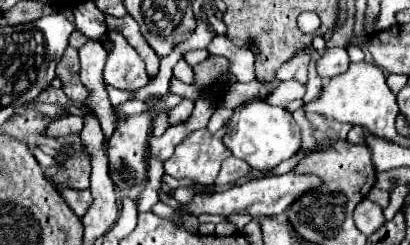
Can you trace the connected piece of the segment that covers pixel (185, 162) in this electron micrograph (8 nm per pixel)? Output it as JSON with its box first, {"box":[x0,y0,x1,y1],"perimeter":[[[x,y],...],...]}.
{"box":[164,127,228,185],"perimeter":[[[224,127],[216,133],[210,133],[208,129],[194,131],[188,135],[174,151],[174,155],[164,163],[164,169],[174,179],[194,179],[204,185],[212,185],[220,165],[228,153],[224,147]]]}

